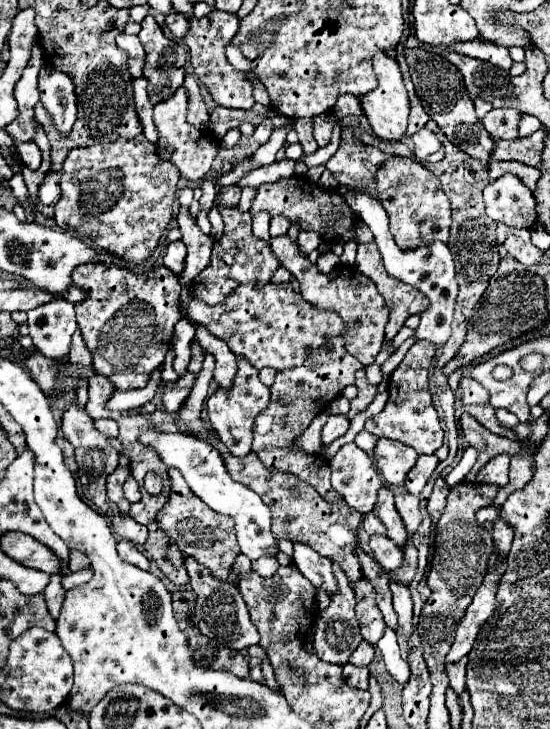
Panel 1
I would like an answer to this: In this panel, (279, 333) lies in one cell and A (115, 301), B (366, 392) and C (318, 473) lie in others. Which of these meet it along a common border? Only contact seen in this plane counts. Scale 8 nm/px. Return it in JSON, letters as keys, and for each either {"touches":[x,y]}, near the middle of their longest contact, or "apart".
{"A":{"touches":[179,297]},"B":"apart","C":{"touches":[308,354]}}

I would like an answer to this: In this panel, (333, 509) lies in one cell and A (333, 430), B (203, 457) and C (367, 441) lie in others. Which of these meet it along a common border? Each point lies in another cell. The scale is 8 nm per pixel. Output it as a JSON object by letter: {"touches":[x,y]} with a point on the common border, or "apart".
{"A":"apart","B":{"touches":[247,488]},"C":"apart"}

